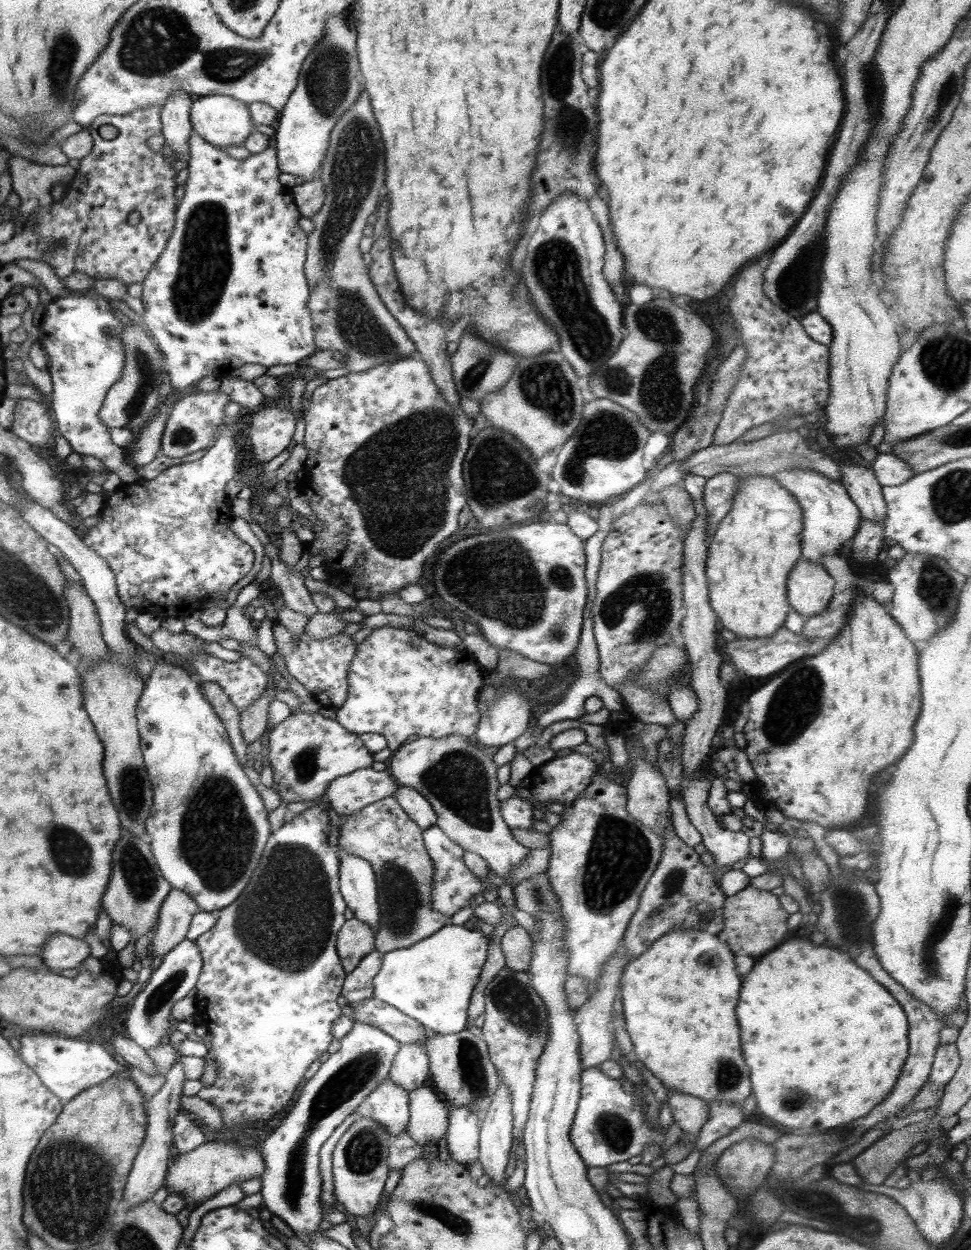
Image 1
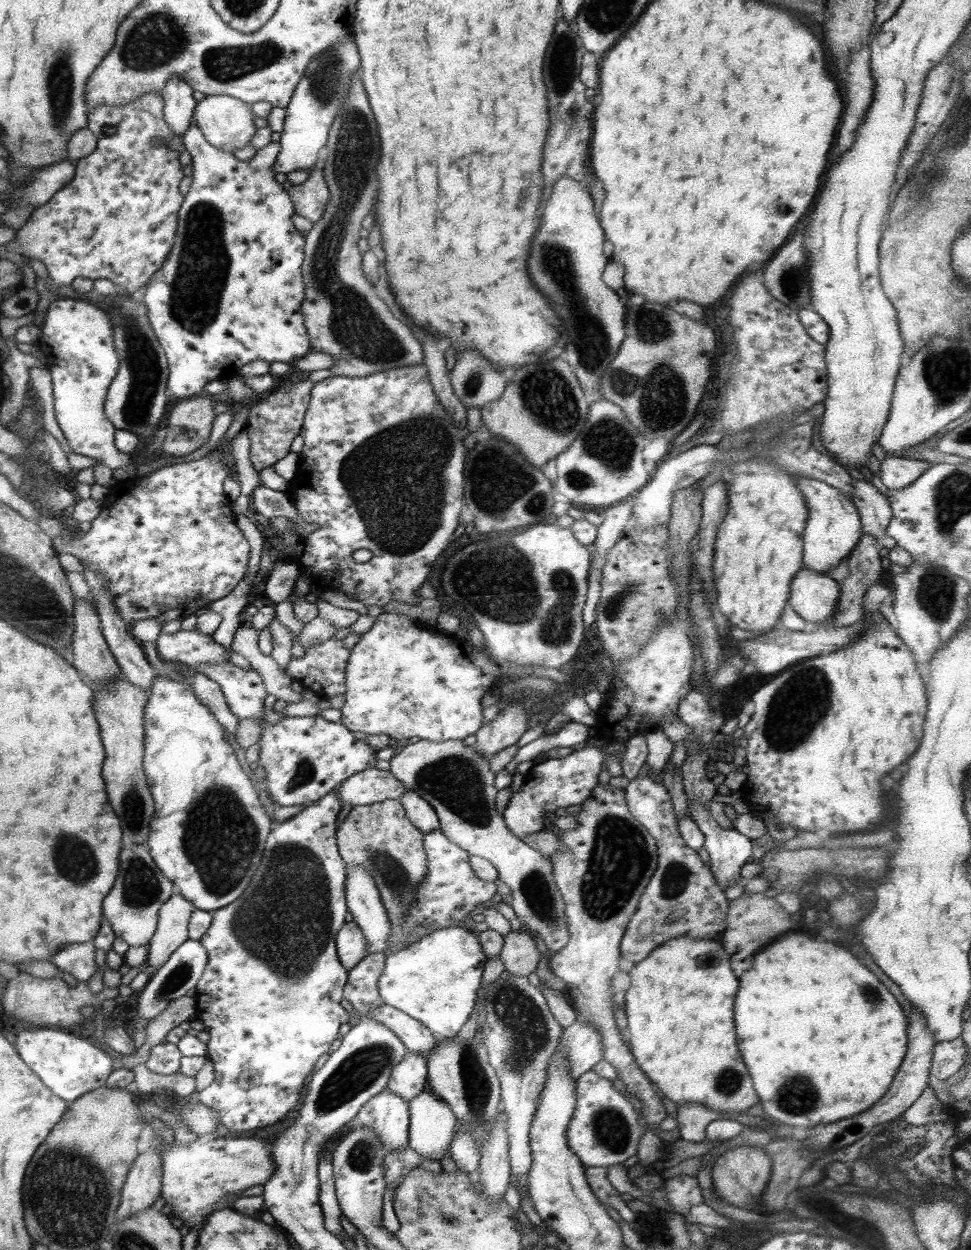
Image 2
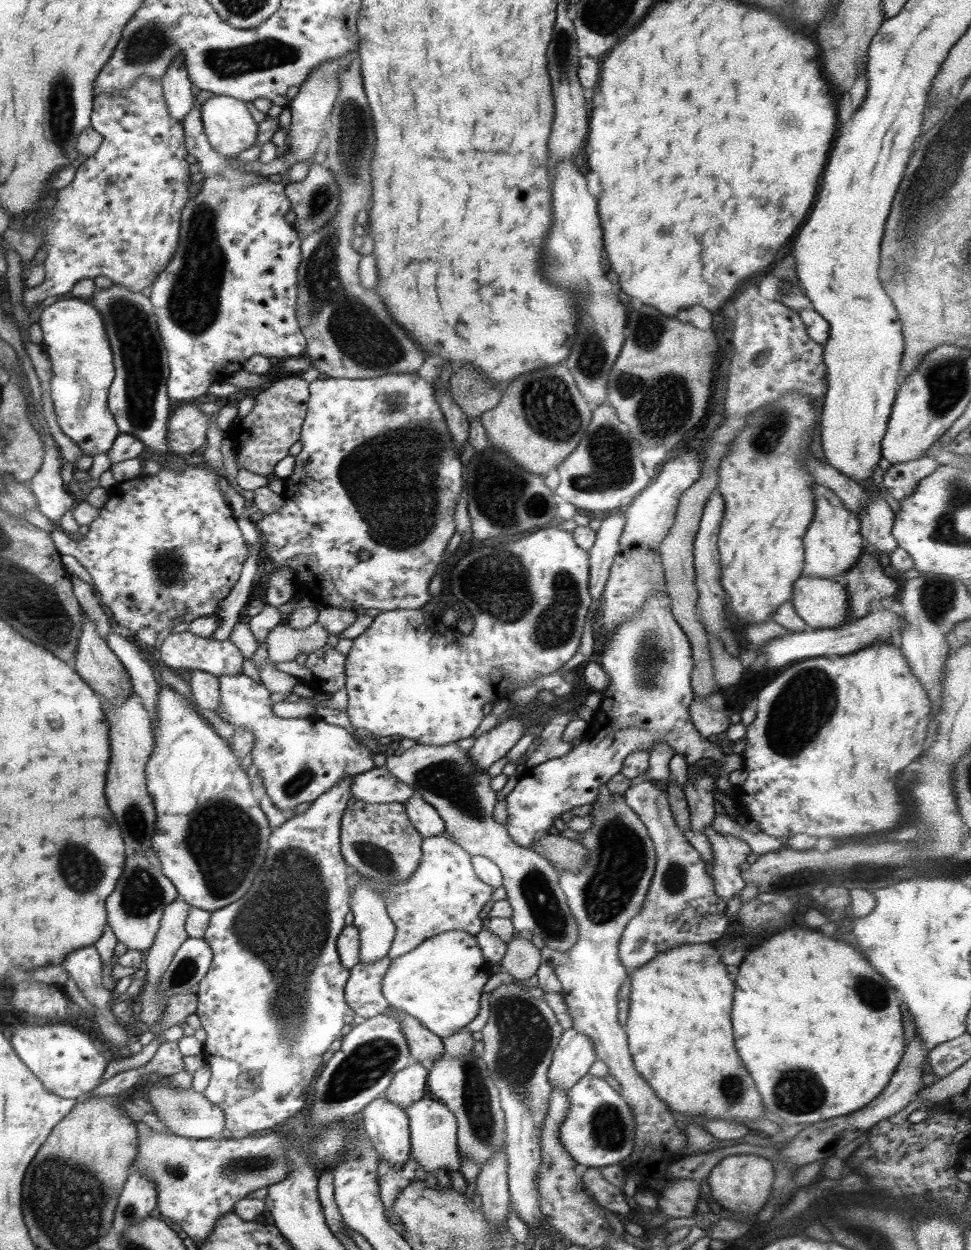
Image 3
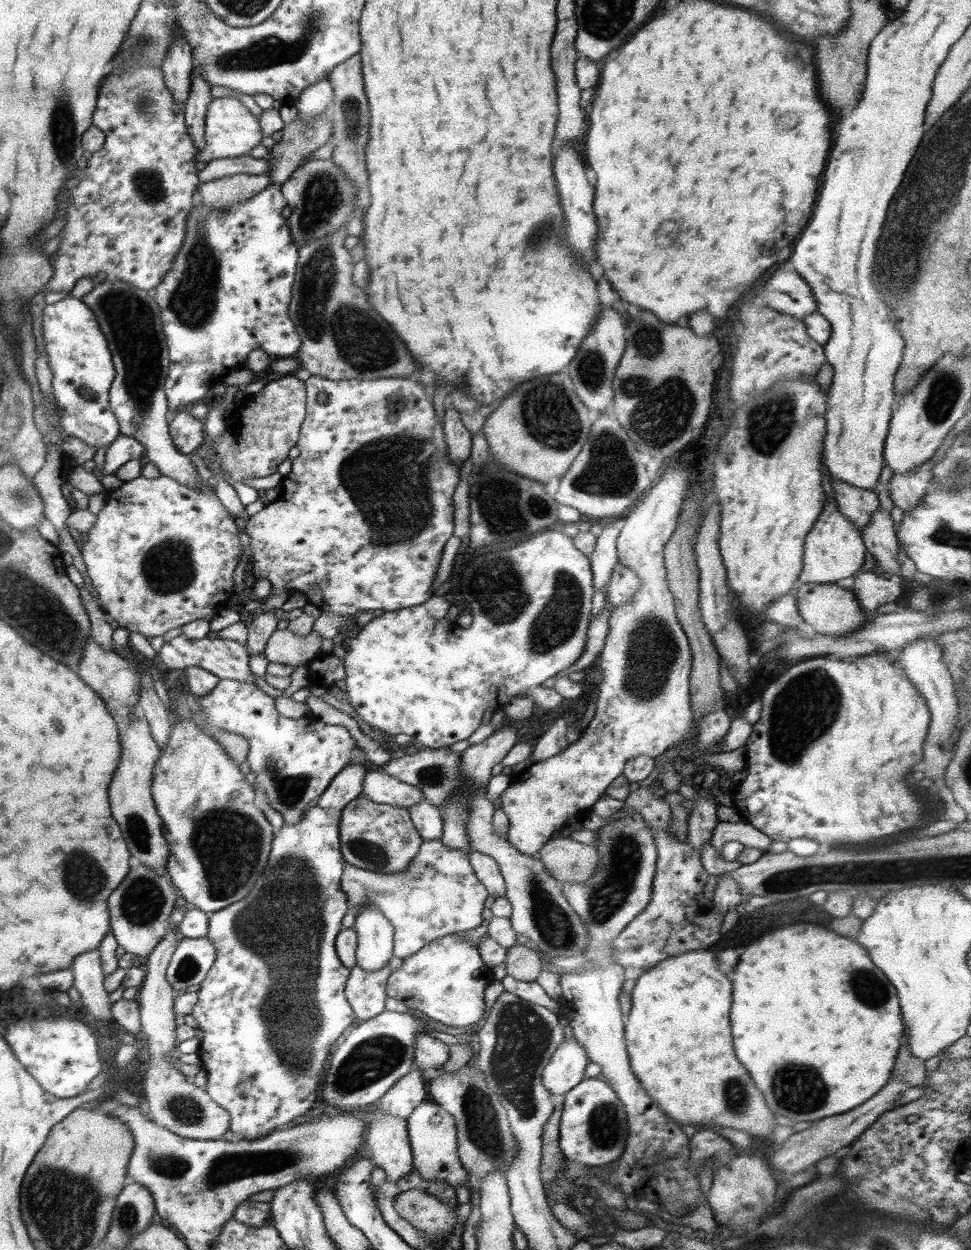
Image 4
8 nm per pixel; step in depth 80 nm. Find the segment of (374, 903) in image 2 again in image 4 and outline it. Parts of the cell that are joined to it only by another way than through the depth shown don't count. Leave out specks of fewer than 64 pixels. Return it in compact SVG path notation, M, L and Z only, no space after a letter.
M363 903L356 911L353 926L357 933L356 965L376 972L393 957L394 927L373 903Z

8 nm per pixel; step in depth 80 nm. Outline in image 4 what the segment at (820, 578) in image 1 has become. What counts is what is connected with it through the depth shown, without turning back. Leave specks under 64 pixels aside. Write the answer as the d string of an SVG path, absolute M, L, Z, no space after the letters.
M801 583L796 598L802 618L818 634L828 634L830 636L849 634L849 632L863 626L868 619L862 608L860 608L860 604L857 603L858 600L856 600L854 593L836 585L836 583Z

